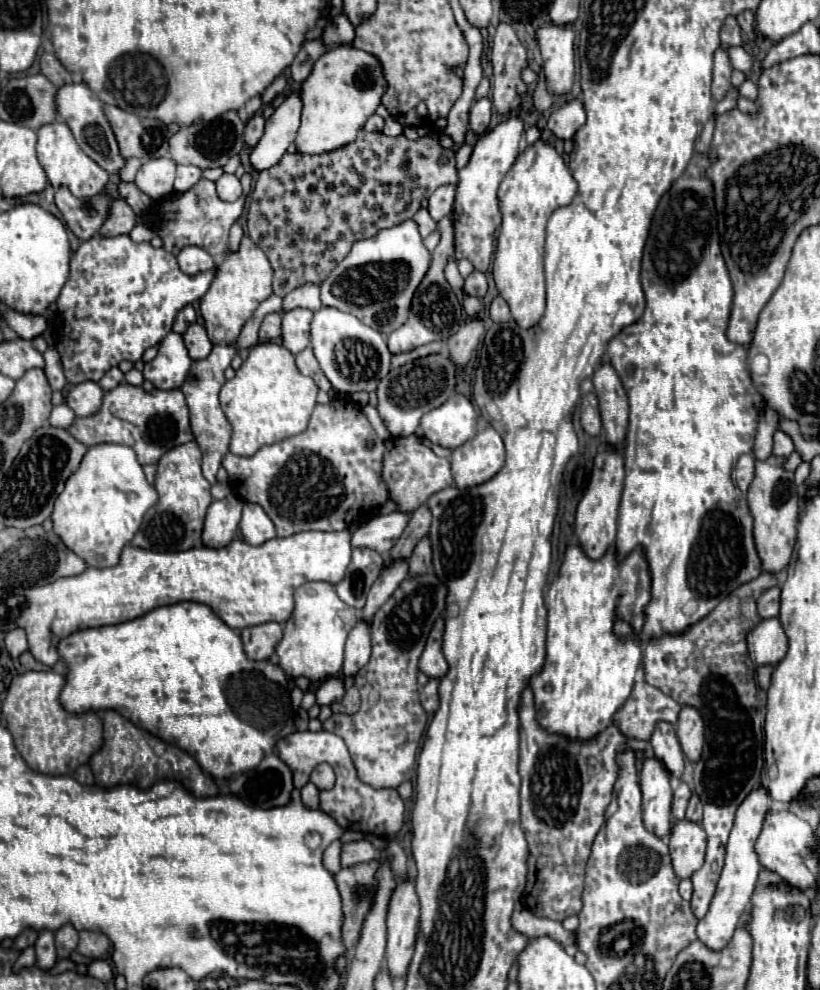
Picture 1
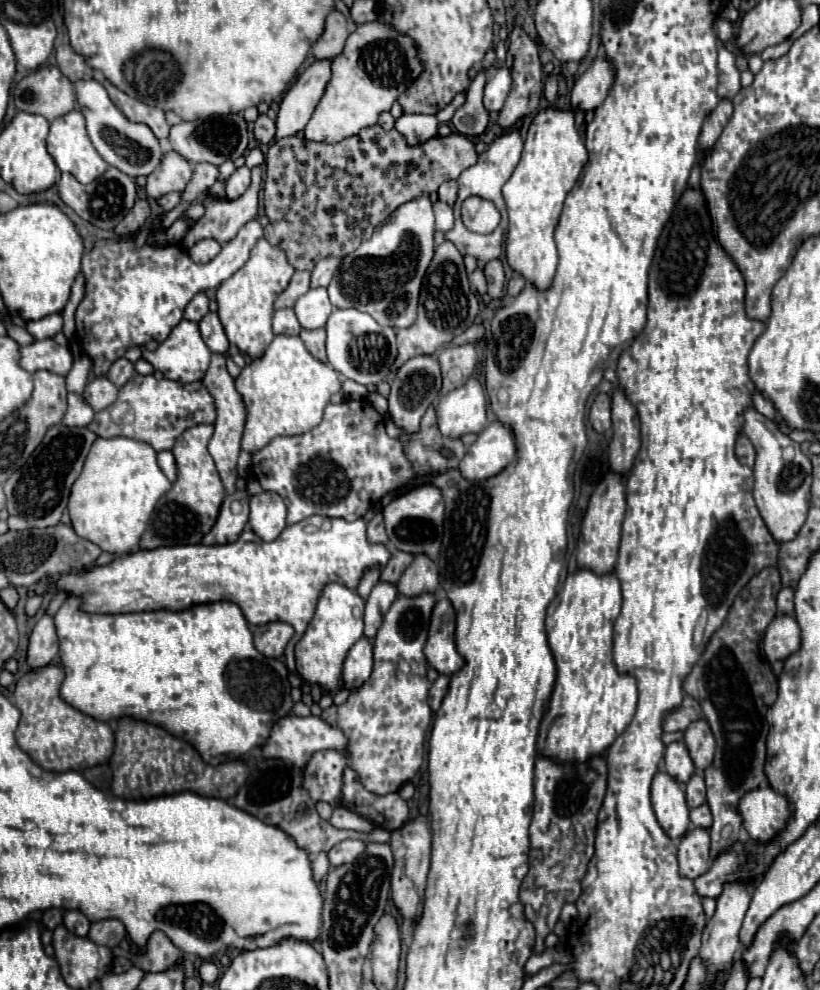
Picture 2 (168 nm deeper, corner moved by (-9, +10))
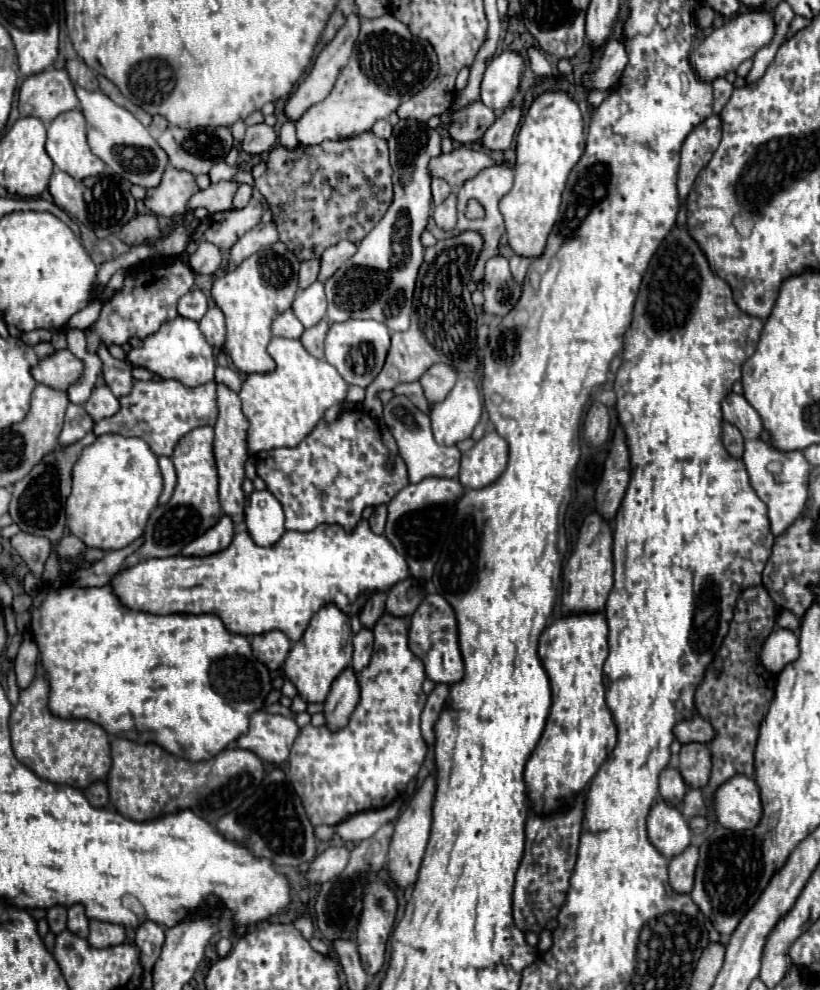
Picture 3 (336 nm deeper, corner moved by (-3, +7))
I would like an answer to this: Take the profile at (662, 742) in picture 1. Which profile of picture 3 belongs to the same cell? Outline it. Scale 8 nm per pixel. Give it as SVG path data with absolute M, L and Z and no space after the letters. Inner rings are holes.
M667 767L659 777L659 795L661 795L661 799L665 803L673 805L673 807L681 807L681 801L683 801L685 793L687 793L687 785L681 779L679 771Z

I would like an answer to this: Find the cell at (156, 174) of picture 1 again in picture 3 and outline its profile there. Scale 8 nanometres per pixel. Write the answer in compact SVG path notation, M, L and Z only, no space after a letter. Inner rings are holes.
M171 165L165 169L161 185L147 191L145 207L153 215L163 217L179 217L187 213L187 203L193 193L199 191L199 185L195 183L195 177L191 173L173 169Z

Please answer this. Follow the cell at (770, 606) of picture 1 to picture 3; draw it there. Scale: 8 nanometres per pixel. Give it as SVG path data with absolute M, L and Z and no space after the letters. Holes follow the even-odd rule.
M779 611L779 615L777 615L777 625L779 627L783 627L783 629L789 629L789 631L793 631L793 633L797 633L799 631L799 627L801 627L801 621L791 613L791 611Z

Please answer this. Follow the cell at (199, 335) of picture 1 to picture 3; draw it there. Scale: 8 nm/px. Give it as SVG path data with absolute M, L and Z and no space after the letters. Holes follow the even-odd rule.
M211 307L205 317L199 321L199 327L213 347L223 347L225 343L225 317L219 307Z

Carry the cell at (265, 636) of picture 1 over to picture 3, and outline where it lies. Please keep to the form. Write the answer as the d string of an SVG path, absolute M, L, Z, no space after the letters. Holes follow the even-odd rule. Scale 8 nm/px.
M271 631L267 635L255 635L251 639L251 647L261 663L265 663L271 671L277 671L283 665L291 643L281 631Z

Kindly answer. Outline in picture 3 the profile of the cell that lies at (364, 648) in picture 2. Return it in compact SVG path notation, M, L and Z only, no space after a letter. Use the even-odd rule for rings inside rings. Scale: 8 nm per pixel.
M345 669L325 699L323 713L325 713L325 727L327 729L343 729L349 723L349 717L359 701L359 681L353 669Z

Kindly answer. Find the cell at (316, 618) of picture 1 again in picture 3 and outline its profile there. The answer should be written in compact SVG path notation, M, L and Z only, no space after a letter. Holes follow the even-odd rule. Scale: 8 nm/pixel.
M325 605L309 623L305 635L301 641L297 641L283 665L283 674L286 679L297 687L299 697L305 703L323 703L331 683L337 679L337 675L351 665L353 645L351 645L353 633L349 625L349 617L341 613L335 605Z

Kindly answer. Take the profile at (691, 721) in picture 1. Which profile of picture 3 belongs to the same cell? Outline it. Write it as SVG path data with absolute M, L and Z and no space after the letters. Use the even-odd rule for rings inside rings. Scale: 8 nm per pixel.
M683 745L679 753L679 773L689 789L703 789L711 775L711 753L707 745Z

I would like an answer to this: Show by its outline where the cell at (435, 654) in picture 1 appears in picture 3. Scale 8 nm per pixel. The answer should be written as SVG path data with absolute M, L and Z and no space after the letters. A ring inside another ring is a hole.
M427 595L417 611L409 617L409 649L423 661L427 679L433 683L453 685L463 679L463 657L459 651L459 637L457 637L457 619L453 607L441 595Z

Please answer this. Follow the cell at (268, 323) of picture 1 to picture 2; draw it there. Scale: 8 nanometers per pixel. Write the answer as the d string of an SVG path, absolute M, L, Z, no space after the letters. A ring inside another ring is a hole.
M291 308L275 310L273 314L273 334L299 334L301 326Z

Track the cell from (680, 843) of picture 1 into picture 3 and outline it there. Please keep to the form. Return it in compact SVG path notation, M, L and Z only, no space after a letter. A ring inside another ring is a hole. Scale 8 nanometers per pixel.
M689 845L681 855L669 861L669 885L675 893L691 893L697 859L699 849L695 845Z

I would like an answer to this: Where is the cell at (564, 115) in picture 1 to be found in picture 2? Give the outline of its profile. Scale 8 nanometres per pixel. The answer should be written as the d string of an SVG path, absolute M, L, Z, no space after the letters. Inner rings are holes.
M597 58L589 66L589 70L575 82L575 86L571 90L571 104L577 104L577 108L583 110L583 112L595 110L607 98L607 92L609 92L611 84L613 84L613 68L611 68L611 64L605 58Z

